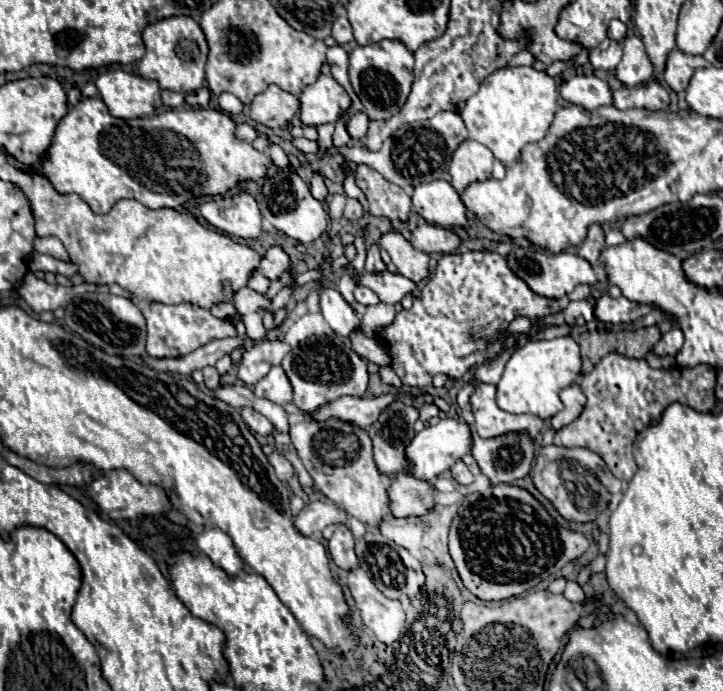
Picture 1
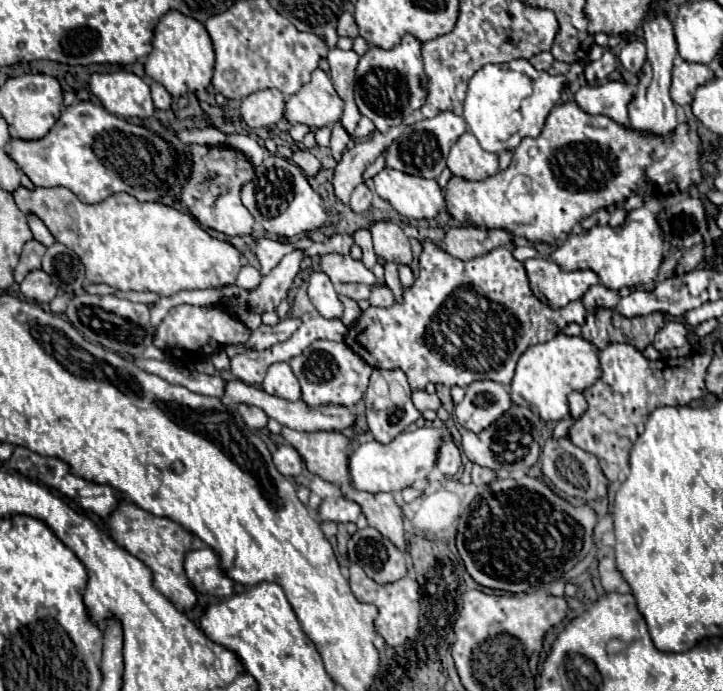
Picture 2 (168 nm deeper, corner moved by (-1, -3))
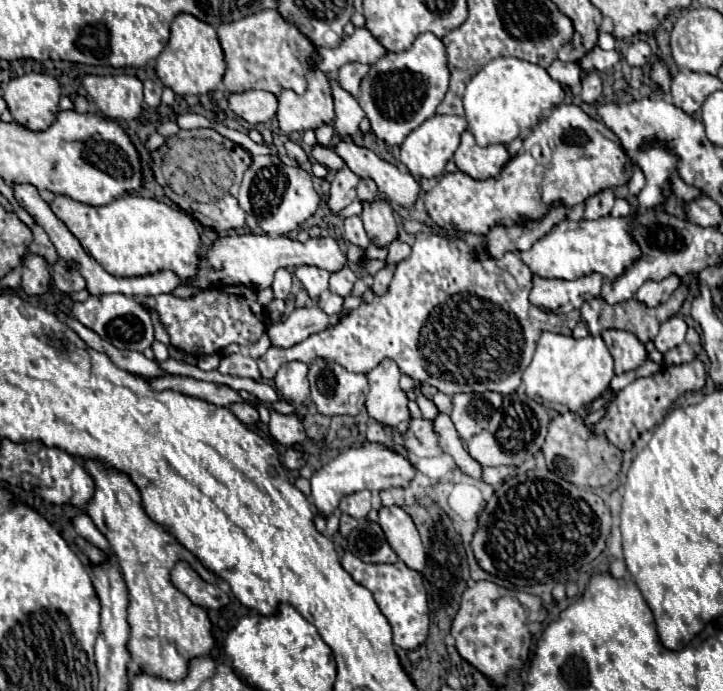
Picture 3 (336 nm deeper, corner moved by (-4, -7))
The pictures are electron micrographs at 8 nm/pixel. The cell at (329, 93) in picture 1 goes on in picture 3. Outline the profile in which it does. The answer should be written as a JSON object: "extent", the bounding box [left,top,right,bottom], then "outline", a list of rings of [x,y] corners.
{"extent":[277,69,333,135],"outline":[[[311,69],[307,73],[307,91],[303,95],[283,91],[279,97],[277,119],[285,135],[333,123],[333,89],[329,87],[327,75],[319,69]]]}

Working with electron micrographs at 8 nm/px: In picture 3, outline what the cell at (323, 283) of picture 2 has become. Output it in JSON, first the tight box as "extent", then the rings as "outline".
{"extent":[295,265,329,301],"outline":[[[303,265],[303,267],[295,269],[295,275],[299,277],[299,281],[303,283],[303,287],[307,289],[307,293],[313,301],[317,301],[321,297],[321,293],[329,291],[329,271],[325,271],[325,269]]]}

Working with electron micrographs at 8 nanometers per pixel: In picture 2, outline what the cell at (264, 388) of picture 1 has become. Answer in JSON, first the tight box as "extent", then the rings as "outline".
{"extent":[262,363,302,401],"outline":[[[288,363],[270,365],[270,371],[266,373],[266,379],[262,381],[262,389],[270,395],[278,395],[288,401],[298,401],[302,395],[300,383]]]}

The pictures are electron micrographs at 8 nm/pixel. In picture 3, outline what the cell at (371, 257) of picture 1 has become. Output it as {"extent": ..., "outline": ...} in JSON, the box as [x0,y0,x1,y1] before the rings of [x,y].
{"extent":[345,217,371,249],"outline":[[[347,217],[345,219],[345,237],[349,237],[349,241],[361,249],[367,249],[371,245],[365,229],[363,229],[363,223],[359,217]]]}

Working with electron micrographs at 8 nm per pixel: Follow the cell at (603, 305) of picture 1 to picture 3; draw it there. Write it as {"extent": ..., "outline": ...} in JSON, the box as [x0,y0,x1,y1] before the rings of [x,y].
{"extent":[635,275,679,307],"outline":[[[669,275],[663,281],[647,281],[635,295],[635,299],[639,303],[645,303],[647,307],[659,307],[661,303],[665,303],[671,293],[679,287],[679,277],[677,275]]]}

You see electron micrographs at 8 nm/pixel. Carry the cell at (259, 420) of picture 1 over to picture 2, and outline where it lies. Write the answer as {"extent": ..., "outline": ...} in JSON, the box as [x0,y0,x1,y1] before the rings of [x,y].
{"extent":[238,405,268,429],"outline":[[[238,405],[238,411],[240,411],[244,423],[246,423],[250,429],[262,429],[262,427],[266,427],[266,423],[268,423],[266,413],[264,413],[262,409],[258,409],[258,407]]]}

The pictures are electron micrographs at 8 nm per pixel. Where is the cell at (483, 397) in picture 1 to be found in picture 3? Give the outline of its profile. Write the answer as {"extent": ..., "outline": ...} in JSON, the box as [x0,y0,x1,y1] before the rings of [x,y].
{"extent":[451,391,503,439],"outline":[[[493,391],[485,393],[457,393],[453,395],[451,419],[461,439],[471,439],[481,429],[487,427],[491,411],[499,409],[503,397]]]}

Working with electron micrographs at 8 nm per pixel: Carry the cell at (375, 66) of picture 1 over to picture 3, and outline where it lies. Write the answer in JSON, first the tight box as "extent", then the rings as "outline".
{"extent":[357,33,449,151],"outline":[[[423,33],[413,41],[411,49],[403,53],[387,53],[383,59],[371,65],[367,77],[361,81],[361,95],[357,101],[371,121],[373,133],[393,151],[413,129],[435,115],[437,105],[447,93],[447,85],[449,69],[445,47],[433,33]]]}

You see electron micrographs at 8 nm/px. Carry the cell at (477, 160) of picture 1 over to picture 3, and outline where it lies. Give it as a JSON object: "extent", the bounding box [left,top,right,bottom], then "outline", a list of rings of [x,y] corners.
{"extent":[453,131,509,179],"outline":[[[469,131],[461,135],[461,145],[453,157],[459,171],[467,173],[473,179],[489,179],[499,175],[501,167],[509,161],[509,153],[505,145],[489,145],[479,147]]]}

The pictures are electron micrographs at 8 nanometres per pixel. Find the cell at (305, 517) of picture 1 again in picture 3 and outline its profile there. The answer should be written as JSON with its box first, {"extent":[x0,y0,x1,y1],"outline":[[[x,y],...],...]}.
{"extent":[339,491,371,519],"outline":[[[359,491],[359,493],[353,493],[345,499],[341,499],[339,511],[345,515],[351,515],[353,519],[363,519],[371,511],[371,493]]]}

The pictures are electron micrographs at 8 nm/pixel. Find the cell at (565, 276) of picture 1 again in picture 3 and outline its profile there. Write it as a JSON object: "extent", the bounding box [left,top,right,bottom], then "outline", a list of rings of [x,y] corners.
{"extent":[529,273,603,313],"outline":[[[591,273],[573,281],[565,279],[545,279],[533,275],[533,289],[529,299],[535,307],[551,313],[567,313],[579,309],[585,301],[599,297],[603,285],[603,277],[599,273]]]}

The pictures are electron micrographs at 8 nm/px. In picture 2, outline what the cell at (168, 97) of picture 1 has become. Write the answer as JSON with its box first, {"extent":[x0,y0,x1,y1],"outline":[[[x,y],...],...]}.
{"extent":[150,81,172,109],"outline":[[[156,81],[150,83],[150,91],[152,91],[152,101],[154,101],[154,107],[156,109],[170,109],[172,105],[172,97],[170,93]]]}

